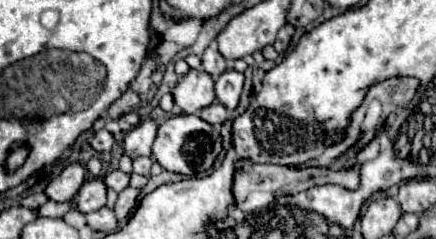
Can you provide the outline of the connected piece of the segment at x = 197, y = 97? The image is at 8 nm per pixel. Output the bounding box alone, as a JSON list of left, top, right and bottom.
[172,70,216,114]

